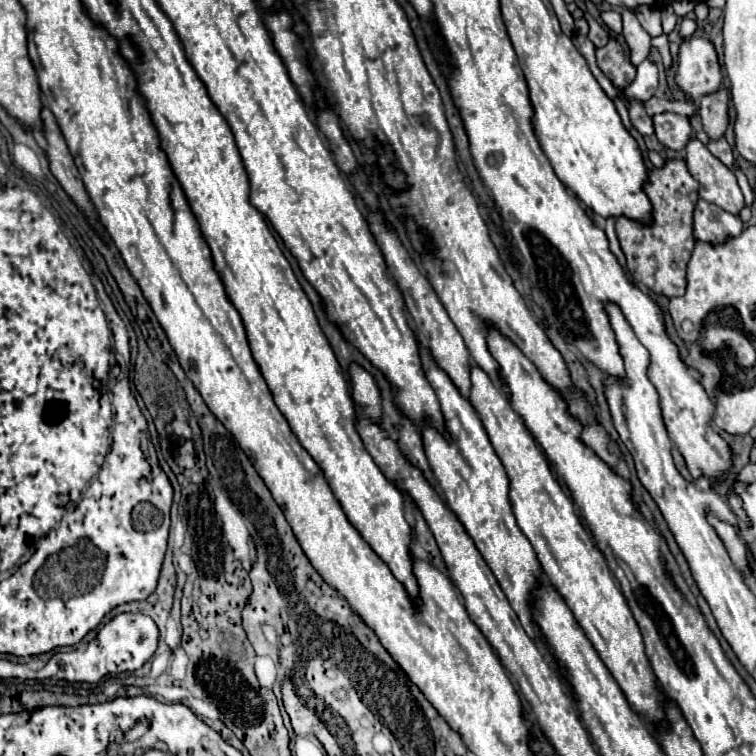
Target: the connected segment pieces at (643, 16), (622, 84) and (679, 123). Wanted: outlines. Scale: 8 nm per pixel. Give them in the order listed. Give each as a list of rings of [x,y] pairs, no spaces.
[[[639,6],[635,10],[641,26],[649,32],[649,36],[661,36],[663,34],[663,28],[661,28],[661,14],[657,8],[651,8],[651,6]]]
[[[611,38],[605,48],[597,50],[597,64],[619,90],[625,90],[635,80],[635,66],[625,60],[623,50],[615,38]]]
[[[661,112],[653,116],[655,136],[659,142],[671,150],[683,150],[693,134],[687,116],[679,116],[673,112]]]

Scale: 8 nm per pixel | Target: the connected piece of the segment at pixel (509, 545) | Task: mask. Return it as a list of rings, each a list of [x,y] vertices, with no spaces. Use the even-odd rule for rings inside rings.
[[[419,344],[419,356],[423,362],[423,372],[439,398],[441,414],[445,418],[445,432],[447,432],[445,436],[427,422],[423,422],[421,426],[423,448],[429,466],[433,470],[433,476],[449,508],[459,516],[469,536],[475,540],[475,546],[479,548],[481,556],[487,560],[487,566],[493,570],[495,578],[499,580],[499,586],[503,588],[525,632],[535,640],[539,638],[539,628],[531,624],[531,612],[527,612],[527,596],[531,596],[531,584],[535,584],[535,576],[539,576],[539,580],[543,576],[531,542],[525,538],[525,534],[515,522],[509,504],[509,480],[505,468],[501,460],[495,456],[495,450],[491,448],[491,442],[479,420],[479,414],[471,408],[469,400],[461,396],[459,388],[455,388],[447,372],[439,368],[431,350]]]

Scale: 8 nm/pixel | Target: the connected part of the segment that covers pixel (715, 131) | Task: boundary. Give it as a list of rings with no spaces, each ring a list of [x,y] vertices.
[[[723,84],[713,94],[707,94],[699,102],[699,116],[703,128],[711,140],[723,138],[729,124],[729,88]]]

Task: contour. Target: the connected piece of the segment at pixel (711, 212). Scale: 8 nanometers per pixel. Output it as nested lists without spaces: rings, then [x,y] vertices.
[[[699,200],[695,206],[695,238],[707,244],[723,244],[743,232],[743,222],[739,216],[723,212],[719,206]]]

